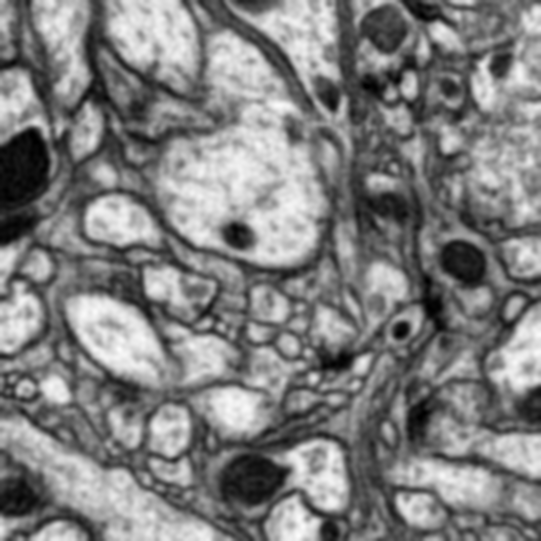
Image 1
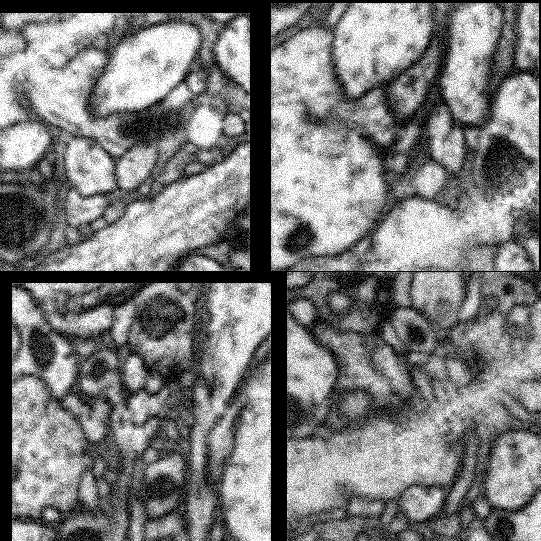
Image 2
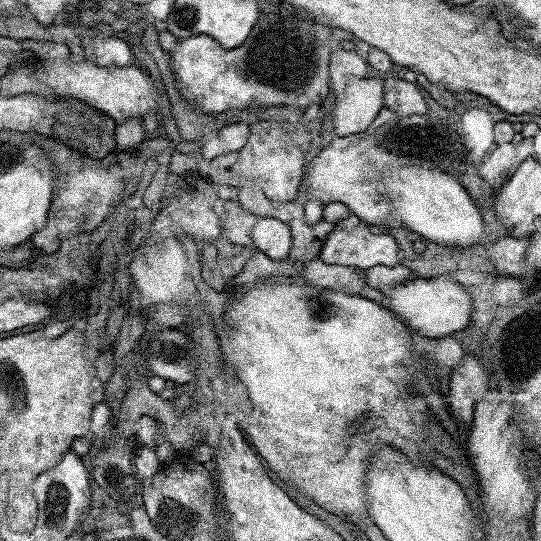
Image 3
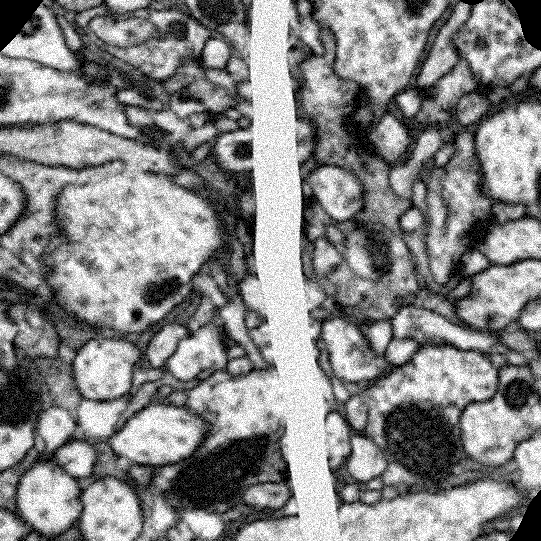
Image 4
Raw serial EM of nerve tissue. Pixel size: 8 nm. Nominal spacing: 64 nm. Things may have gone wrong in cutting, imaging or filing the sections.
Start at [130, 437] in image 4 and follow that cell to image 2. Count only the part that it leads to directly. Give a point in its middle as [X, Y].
[143, 69]

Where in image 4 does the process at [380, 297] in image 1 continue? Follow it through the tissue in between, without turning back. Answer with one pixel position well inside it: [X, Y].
[339, 194]

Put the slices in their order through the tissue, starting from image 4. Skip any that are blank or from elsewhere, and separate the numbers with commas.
4, 3, 2, 1

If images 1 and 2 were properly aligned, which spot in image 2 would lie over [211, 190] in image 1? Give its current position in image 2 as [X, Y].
[319, 197]

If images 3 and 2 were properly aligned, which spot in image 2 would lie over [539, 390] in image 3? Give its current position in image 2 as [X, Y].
[518, 135]

